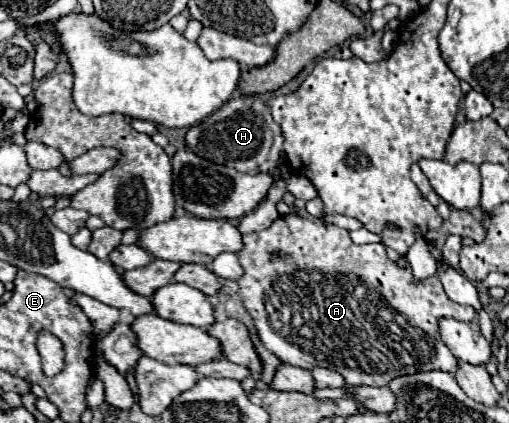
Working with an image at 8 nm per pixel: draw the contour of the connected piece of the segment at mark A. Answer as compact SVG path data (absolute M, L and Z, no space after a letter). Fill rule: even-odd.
M287 214L287 216L279 216L269 228L261 230L261 232L251 232L243 236L243 244L245 248L239 252L239 262L245 268L245 274L237 280L239 284L239 292L243 298L245 308L249 310L249 314L253 316L257 334L261 338L261 342L285 364L293 364L305 370L313 370L313 368L329 368L337 374L341 374L347 382L347 386L387 386L389 380L395 380L397 376L405 376L405 374L413 374L413 372L431 372L431 370L441 370L441 372L449 372L455 374L457 372L457 358L449 352L449 348L443 344L441 334L439 334L439 320L445 316L453 316L455 320L461 322L471 322L475 316L475 310L471 306L461 306L455 304L447 298L441 282L437 280L437 276L431 276L419 284L411 284L411 270L405 268L397 268L397 264L393 260L389 260L385 246L381 243L374 244L353 244L351 238L345 238L345 230L333 224L317 224L309 218L301 218L295 214ZM273 250L283 250L289 260L287 262L271 262L271 252Z

